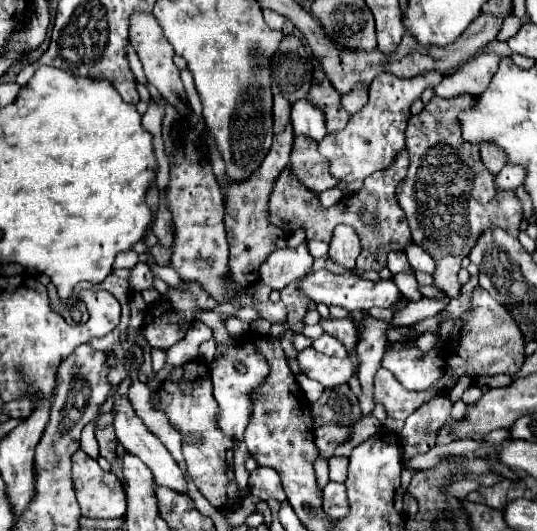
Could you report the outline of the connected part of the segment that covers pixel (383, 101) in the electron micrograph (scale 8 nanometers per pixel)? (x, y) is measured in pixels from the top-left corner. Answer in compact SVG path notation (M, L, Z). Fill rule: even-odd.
M381 72L369 86L369 102L357 114L351 116L349 124L341 132L327 134L319 142L319 154L329 160L329 172L341 182L365 180L377 170L387 168L401 148L405 148L405 124L409 120L409 106L423 94L425 88L437 86L441 82L439 72L429 72L425 76L415 76L413 80L397 78L389 72Z

